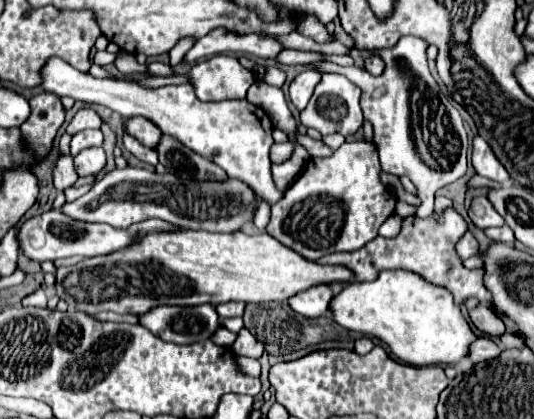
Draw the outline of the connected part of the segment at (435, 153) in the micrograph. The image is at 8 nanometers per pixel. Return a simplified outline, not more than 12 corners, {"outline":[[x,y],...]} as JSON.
{"outline":[[426,41],[372,51],[380,77],[332,62],[364,93],[386,173],[422,205],[466,173],[458,109],[428,71]]}

